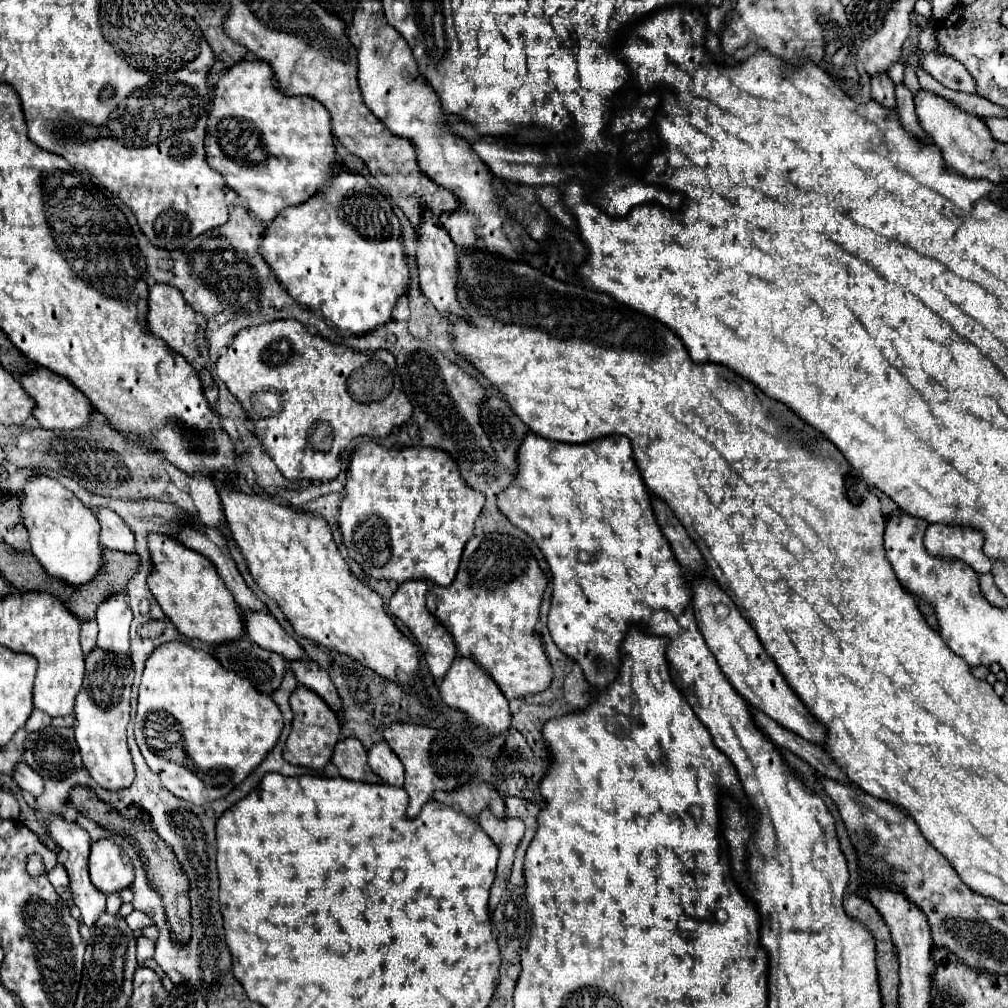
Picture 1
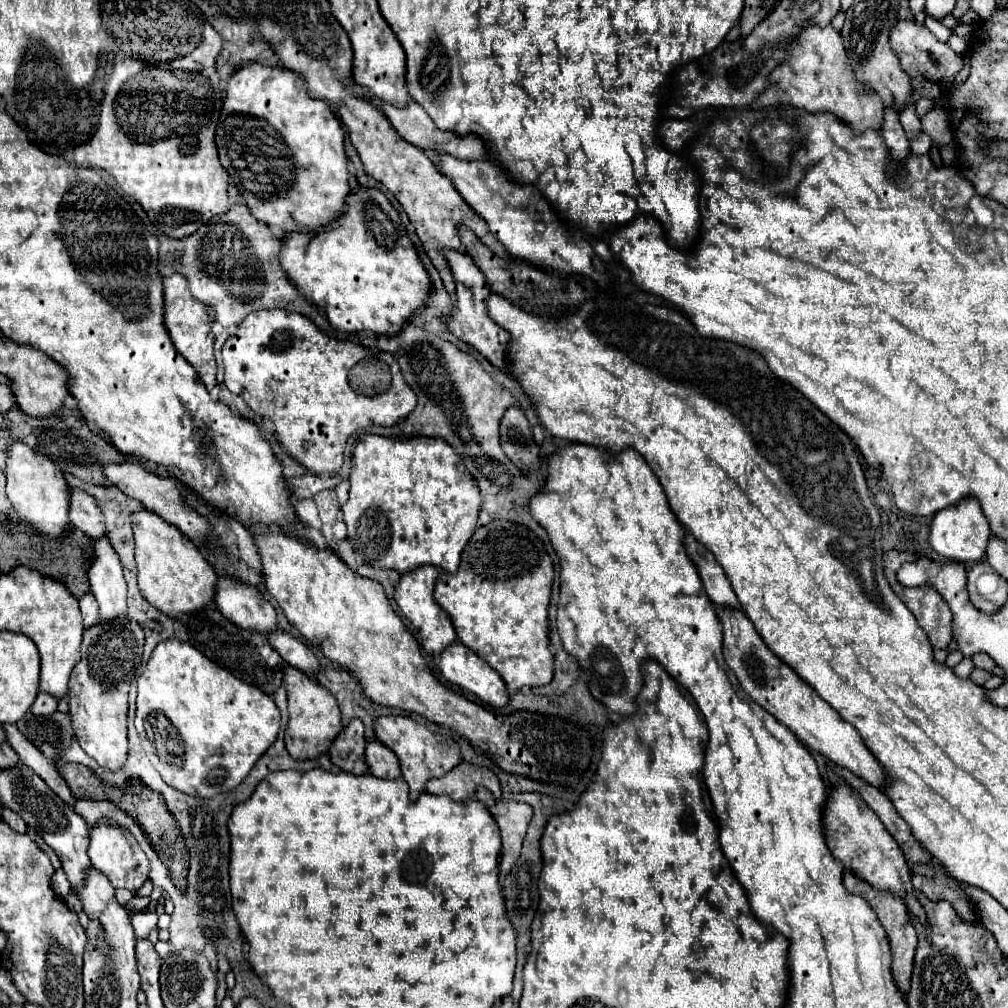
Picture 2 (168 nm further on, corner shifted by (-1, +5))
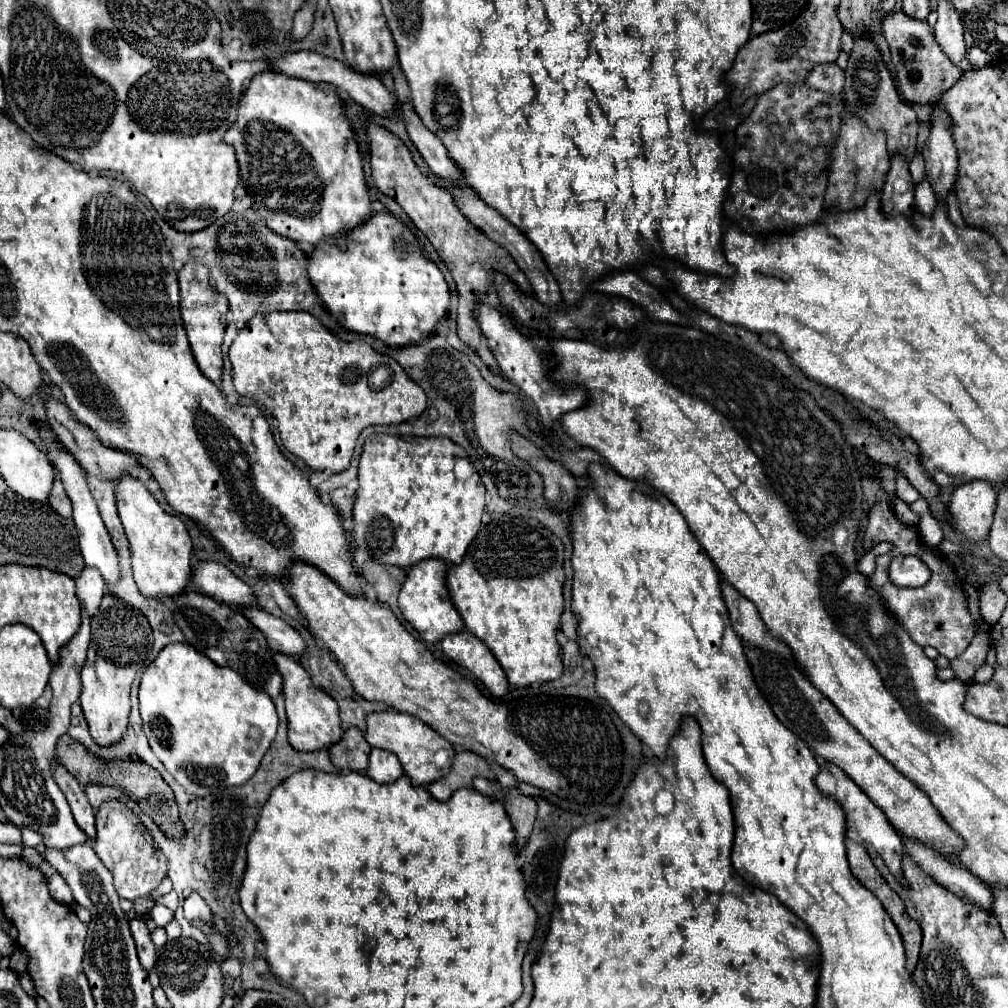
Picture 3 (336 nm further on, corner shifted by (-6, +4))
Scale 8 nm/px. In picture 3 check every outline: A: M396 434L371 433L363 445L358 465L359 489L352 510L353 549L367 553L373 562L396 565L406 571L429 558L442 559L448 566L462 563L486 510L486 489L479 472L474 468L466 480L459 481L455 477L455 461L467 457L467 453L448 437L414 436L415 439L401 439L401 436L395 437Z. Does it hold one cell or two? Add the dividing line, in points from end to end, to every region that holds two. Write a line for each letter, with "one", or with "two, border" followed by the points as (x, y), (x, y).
A: one

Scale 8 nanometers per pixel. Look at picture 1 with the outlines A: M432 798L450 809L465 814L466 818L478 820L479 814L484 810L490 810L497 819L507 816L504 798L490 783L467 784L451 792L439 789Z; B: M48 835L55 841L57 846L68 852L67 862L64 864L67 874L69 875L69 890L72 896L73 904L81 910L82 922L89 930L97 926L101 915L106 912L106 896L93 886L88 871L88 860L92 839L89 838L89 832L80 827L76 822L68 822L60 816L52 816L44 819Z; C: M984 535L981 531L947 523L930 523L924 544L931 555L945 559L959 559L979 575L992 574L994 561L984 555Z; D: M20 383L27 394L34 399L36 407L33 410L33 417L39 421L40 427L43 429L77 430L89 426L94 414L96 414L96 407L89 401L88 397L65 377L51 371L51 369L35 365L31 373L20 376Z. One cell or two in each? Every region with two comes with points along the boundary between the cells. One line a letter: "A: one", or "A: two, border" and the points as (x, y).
A: one
B: one
C: one
D: one

